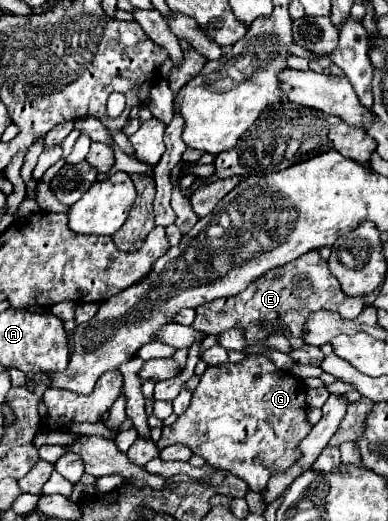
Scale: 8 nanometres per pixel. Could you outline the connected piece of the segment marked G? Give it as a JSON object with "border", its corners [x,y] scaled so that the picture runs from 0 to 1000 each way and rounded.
{"border":[[[637,683],[621,699],[539,702],[508,737],[487,783],[456,802],[451,814],[420,821],[405,860],[420,864],[441,852],[477,852],[534,883],[534,891],[580,898],[585,906],[616,914],[642,929],[652,944],[678,944],[698,906],[745,887],[745,864],[765,864],[765,852],[802,829],[802,814],[786,806],[791,772],[786,772],[786,737],[781,729],[750,722],[745,714],[719,710],[683,683]]]}

